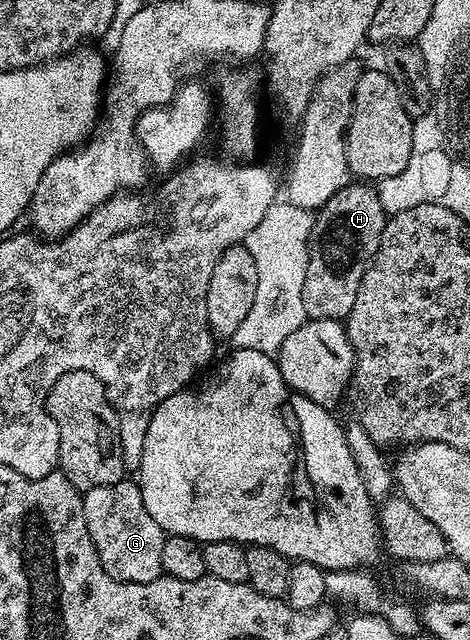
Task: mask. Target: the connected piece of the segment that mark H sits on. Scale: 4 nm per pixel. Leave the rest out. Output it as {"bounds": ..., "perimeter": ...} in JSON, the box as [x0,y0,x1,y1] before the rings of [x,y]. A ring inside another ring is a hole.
{"bounds":[301,182,388,321],"perimeter":[[[347,182],[339,192],[332,194],[332,198],[328,198],[328,202],[317,213],[314,221],[313,239],[316,243],[310,249],[304,271],[301,273],[304,278],[304,310],[309,319],[345,321],[346,315],[356,302],[356,290],[360,290],[360,282],[374,261],[375,254],[378,253],[387,219],[388,214],[380,202],[377,187],[369,183]]]}

